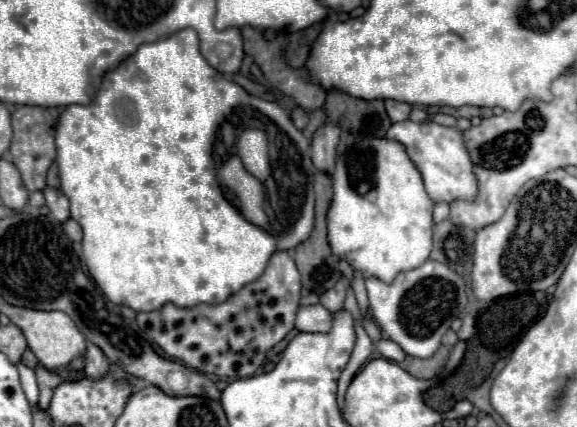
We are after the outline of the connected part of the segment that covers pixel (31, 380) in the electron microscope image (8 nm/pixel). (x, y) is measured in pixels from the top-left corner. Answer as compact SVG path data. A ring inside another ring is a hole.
M19 363L17 369L19 369L19 375L21 375L23 391L25 391L27 399L29 399L29 403L35 407L37 405L37 397L39 397L39 391L37 391L37 375L35 375L33 369L25 367L23 363Z

